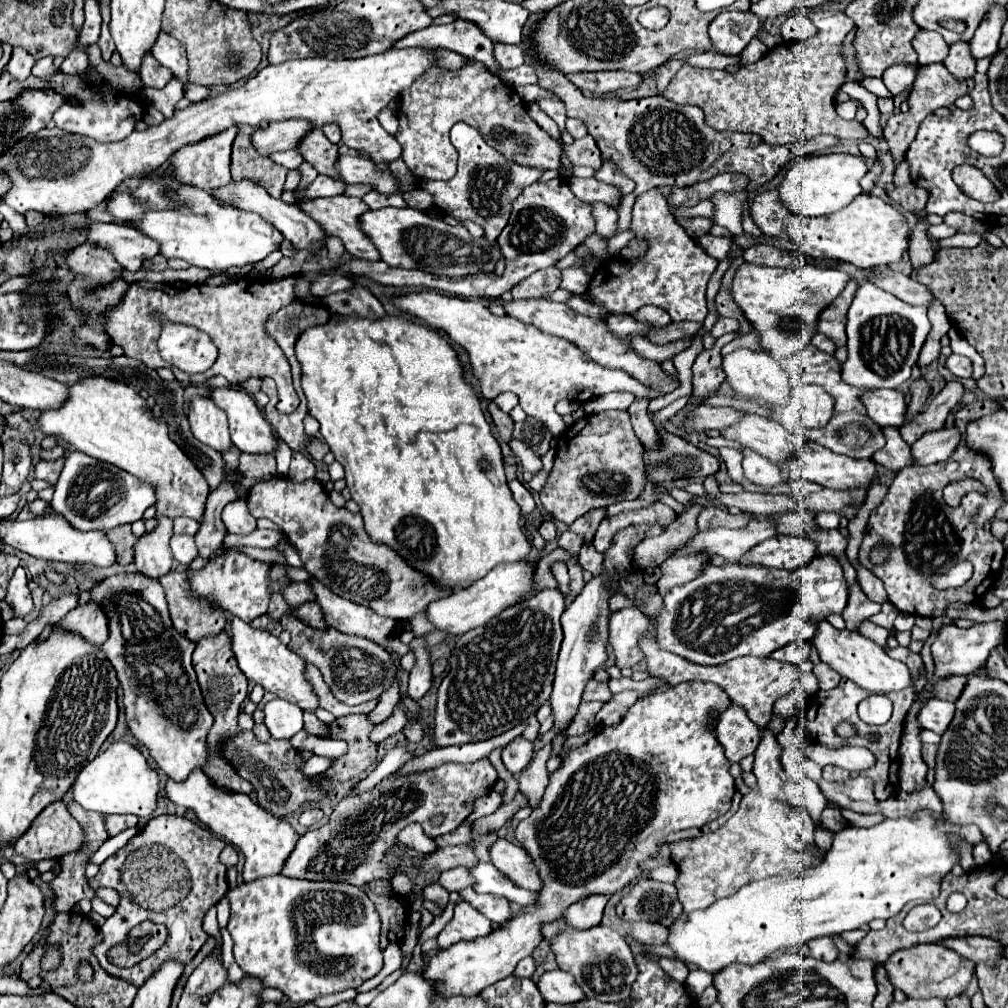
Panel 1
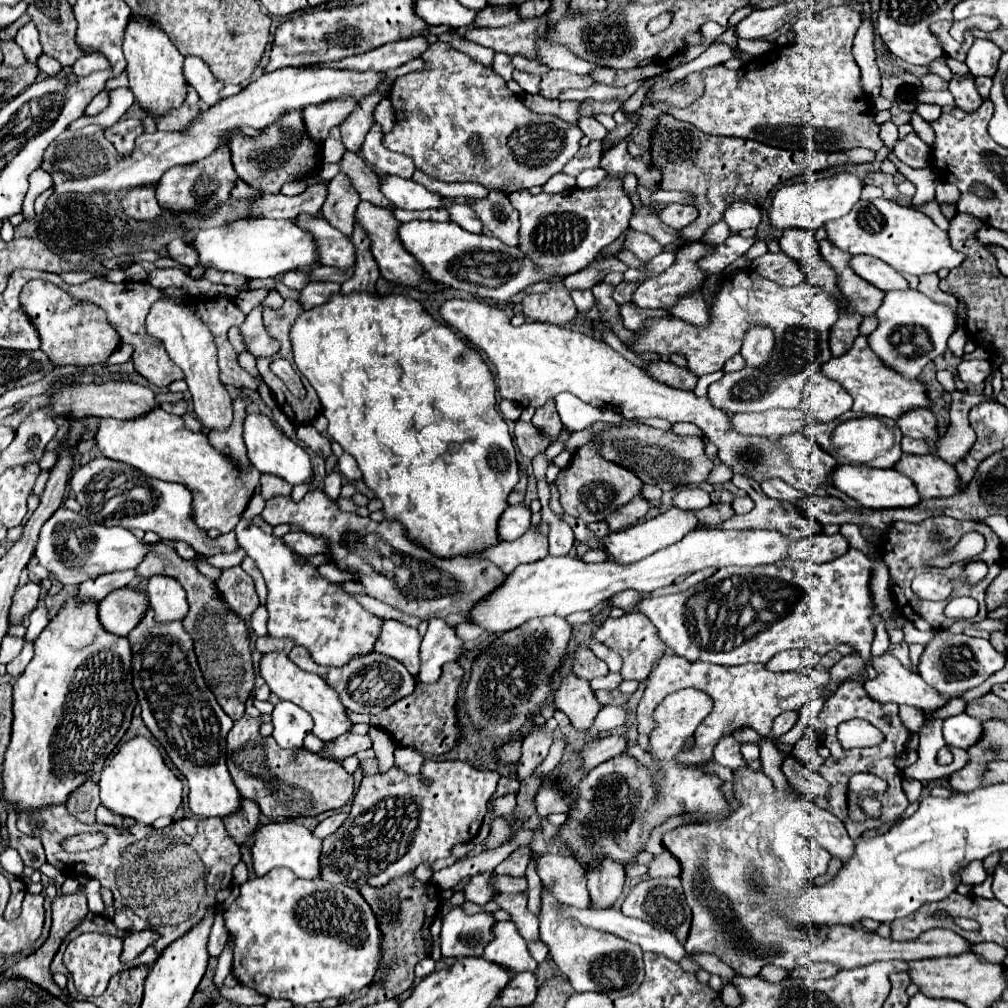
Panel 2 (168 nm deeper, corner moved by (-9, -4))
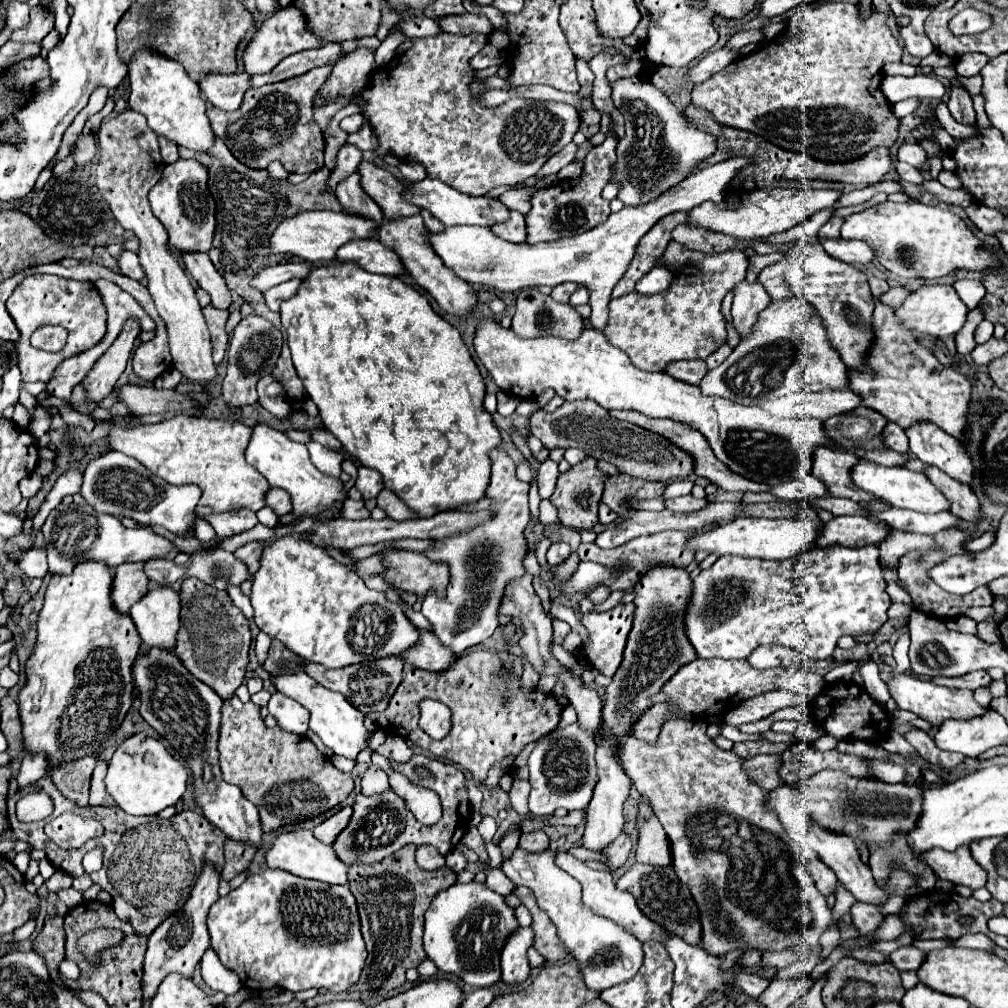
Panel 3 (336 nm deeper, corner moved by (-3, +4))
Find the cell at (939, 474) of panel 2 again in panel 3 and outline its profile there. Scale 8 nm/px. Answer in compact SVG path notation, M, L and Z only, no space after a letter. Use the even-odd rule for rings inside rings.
M925 466L925 476L943 492L943 496L951 504L951 512L961 520L977 520L979 518L979 500L971 486L953 480L945 472L933 466Z

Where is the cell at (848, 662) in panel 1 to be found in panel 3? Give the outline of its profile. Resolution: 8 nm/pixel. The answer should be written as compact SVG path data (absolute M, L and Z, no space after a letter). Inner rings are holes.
M881 662L881 666L879 666L879 676L887 684L889 694L893 696L893 700L897 702L899 708L919 714L921 718L929 720L931 726L939 726L947 718L971 718L971 716L981 716L981 714L987 712L987 708L979 706L973 700L973 692L971 690L951 690L951 688L945 688L945 686L937 686L933 682L923 682L923 680L911 678L905 672L903 674L895 674L893 668L889 664L885 664L885 662Z

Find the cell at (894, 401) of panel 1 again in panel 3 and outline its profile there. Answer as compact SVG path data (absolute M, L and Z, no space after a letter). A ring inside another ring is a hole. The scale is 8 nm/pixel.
M929 422L913 424L913 428L907 428L905 432L913 456L917 456L925 464L941 468L955 480L971 484L975 466L971 456L959 444L957 438L949 436L947 432L941 432L937 424L929 424Z

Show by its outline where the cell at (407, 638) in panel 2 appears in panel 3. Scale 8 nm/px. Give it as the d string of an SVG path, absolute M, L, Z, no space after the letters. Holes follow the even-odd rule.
M417 628L419 632L419 640L413 648L405 650L405 654L401 654L401 658L409 664L413 664L415 668L423 668L423 670L445 670L449 668L449 664L457 658L453 652L449 652L445 646L441 646L441 642L437 640L437 636L429 630Z

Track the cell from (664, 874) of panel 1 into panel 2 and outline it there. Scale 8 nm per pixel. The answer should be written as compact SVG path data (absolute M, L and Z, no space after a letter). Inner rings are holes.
M663 852L659 856L655 856L649 862L649 876L651 878L661 878L661 876L679 876L681 874L681 866L679 860L675 860L675 856L671 852Z

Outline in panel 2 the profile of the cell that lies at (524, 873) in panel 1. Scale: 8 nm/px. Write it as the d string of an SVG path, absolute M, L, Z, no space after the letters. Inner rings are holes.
M543 854L537 858L537 872L545 886L551 888L555 898L575 908L593 908L587 878L577 858L567 854Z

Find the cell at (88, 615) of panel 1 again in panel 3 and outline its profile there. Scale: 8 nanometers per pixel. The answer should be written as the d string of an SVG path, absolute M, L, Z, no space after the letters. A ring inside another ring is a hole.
M139 562L121 564L115 570L111 600L113 608L121 614L129 614L129 608L139 602L147 592L147 576L143 574L143 566Z

